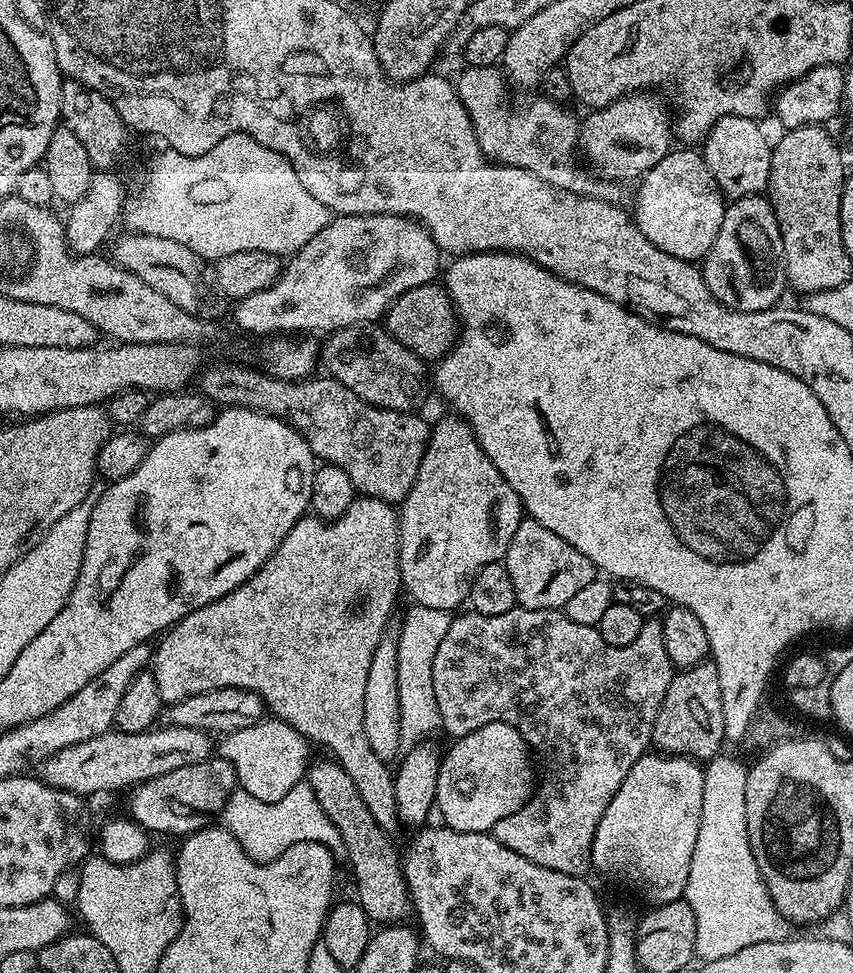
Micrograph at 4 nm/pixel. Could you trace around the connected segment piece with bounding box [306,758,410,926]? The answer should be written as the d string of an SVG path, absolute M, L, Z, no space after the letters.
M335 759L320 760L309 763L306 783L312 789L317 809L326 815L327 823L340 831L344 843L343 855L348 855L348 864L352 867L352 876L356 879L355 899L362 906L369 921L377 925L387 926L407 921L410 916L410 897L408 883L404 880L402 856L392 845L393 837L384 831L370 810L366 810L366 802L362 802L362 794L358 794L358 786L354 786L354 778L346 774L346 770Z

